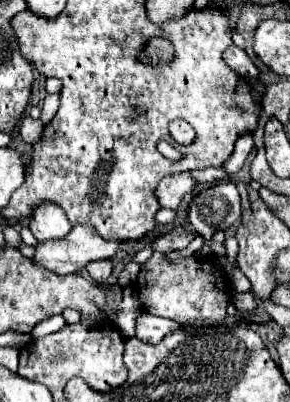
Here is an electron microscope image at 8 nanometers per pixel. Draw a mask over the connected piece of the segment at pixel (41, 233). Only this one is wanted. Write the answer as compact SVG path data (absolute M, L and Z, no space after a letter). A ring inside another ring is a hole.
M45 202L41 204L33 218L31 218L31 232L39 242L47 242L47 240L57 240L63 238L65 234L69 234L69 230L73 228L71 222L67 220L65 212L61 210L61 206Z

